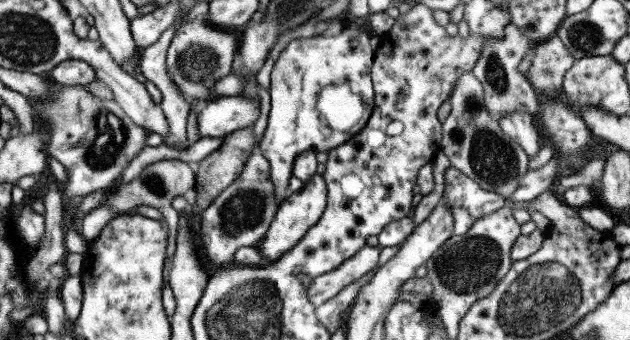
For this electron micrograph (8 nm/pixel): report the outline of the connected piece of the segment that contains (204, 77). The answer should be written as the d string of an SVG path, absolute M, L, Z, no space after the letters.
M203 18L185 22L175 29L166 49L166 68L169 79L177 85L181 95L191 99L205 99L217 79L231 73L232 61L238 51L239 32L217 29Z

